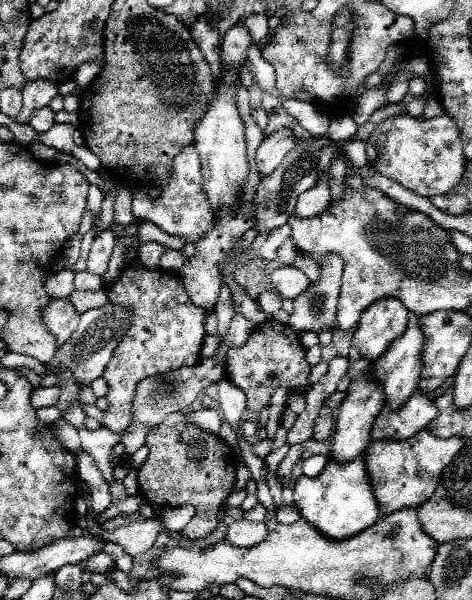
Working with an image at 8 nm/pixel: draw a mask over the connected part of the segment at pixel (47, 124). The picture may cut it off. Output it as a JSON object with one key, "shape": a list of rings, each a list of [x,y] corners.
{"shape":[[[42,107],[42,109],[36,109],[30,117],[30,127],[40,133],[40,131],[48,131],[52,125],[54,125],[54,111],[50,107]]]}

